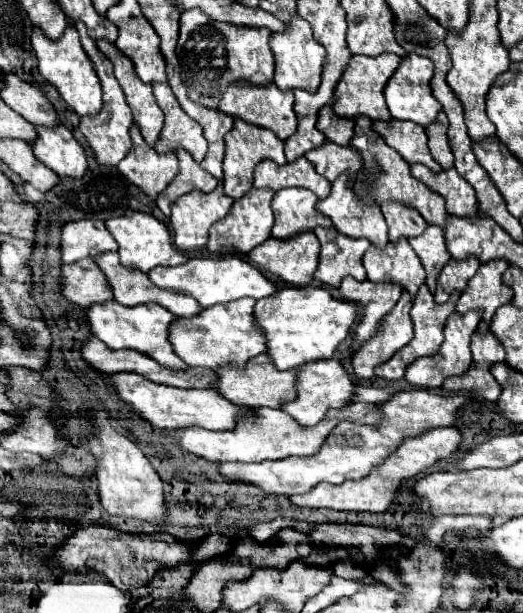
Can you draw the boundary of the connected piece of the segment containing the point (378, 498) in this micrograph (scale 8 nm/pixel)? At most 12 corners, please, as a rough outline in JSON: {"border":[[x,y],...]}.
{"border":[[455,428],[405,438],[359,480],[321,482],[295,506],[385,512],[403,478],[449,458]]}

